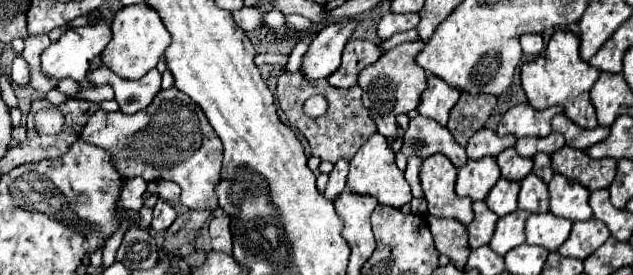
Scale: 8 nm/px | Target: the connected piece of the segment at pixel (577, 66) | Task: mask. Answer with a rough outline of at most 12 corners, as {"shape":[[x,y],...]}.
{"shape":[[555,31],[521,67],[529,105],[561,105],[595,129],[589,91],[601,71],[579,57],[579,37]]}

